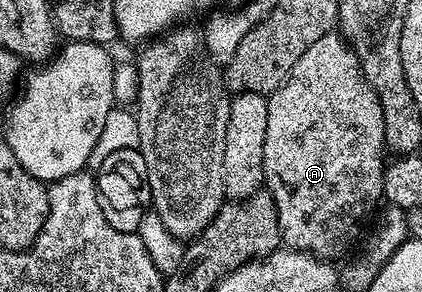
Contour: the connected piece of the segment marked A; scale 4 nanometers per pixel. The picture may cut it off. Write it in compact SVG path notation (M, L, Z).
M331 33L320 37L320 41L308 45L308 49L300 57L300 61L296 62L292 73L272 92L267 98L266 104L268 105L268 133L264 133L264 173L266 174L264 187L276 201L282 242L287 248L304 251L308 255L317 255L319 259L337 260L337 255L344 254L350 246L353 248L363 238L362 226L365 225L366 218L370 214L372 214L371 216L375 214L374 206L378 202L382 203L384 199L382 153L384 154L385 125L378 94L372 89L372 85L368 85L368 81L360 69L360 61L349 43L342 38L341 34Z

